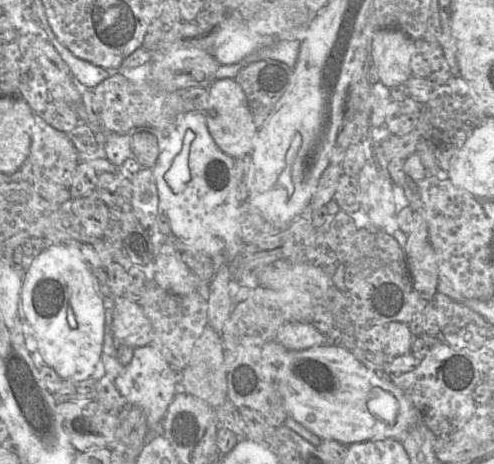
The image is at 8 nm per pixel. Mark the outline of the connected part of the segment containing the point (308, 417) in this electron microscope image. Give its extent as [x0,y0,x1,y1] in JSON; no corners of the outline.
[277,345,421,445]

